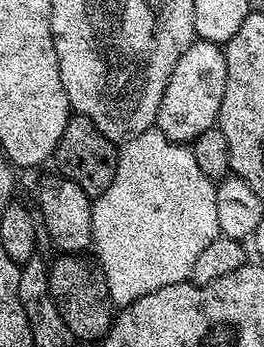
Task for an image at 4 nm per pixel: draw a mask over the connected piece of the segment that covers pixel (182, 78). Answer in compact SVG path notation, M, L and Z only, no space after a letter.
M195 41L190 48L176 61L176 69L172 69L172 77L168 77L168 85L164 89L164 97L160 101L157 130L162 131L173 143L193 144L204 129L212 129L218 121L220 101L224 101L224 85L226 84L226 52L219 44Z

